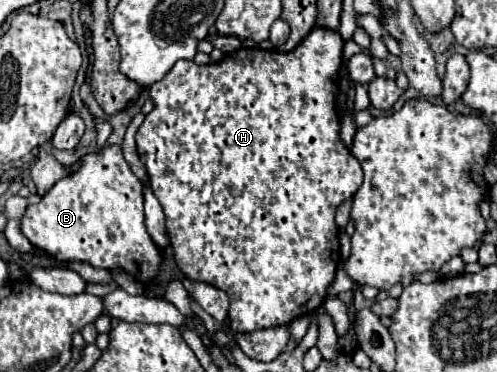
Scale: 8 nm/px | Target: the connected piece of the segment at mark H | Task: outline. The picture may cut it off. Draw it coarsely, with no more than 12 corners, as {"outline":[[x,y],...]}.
{"outline":[[339,32],[179,60],[137,152],[235,332],[339,264]]}

